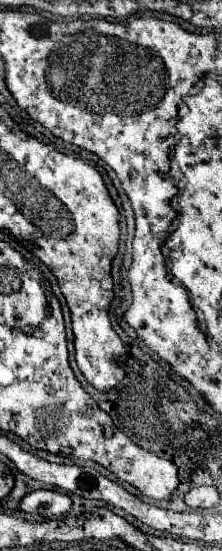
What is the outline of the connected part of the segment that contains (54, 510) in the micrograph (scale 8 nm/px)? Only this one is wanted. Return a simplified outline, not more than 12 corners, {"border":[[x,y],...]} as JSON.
{"border":[[31,491],[19,509],[55,517],[67,513],[71,497],[61,491]]}

